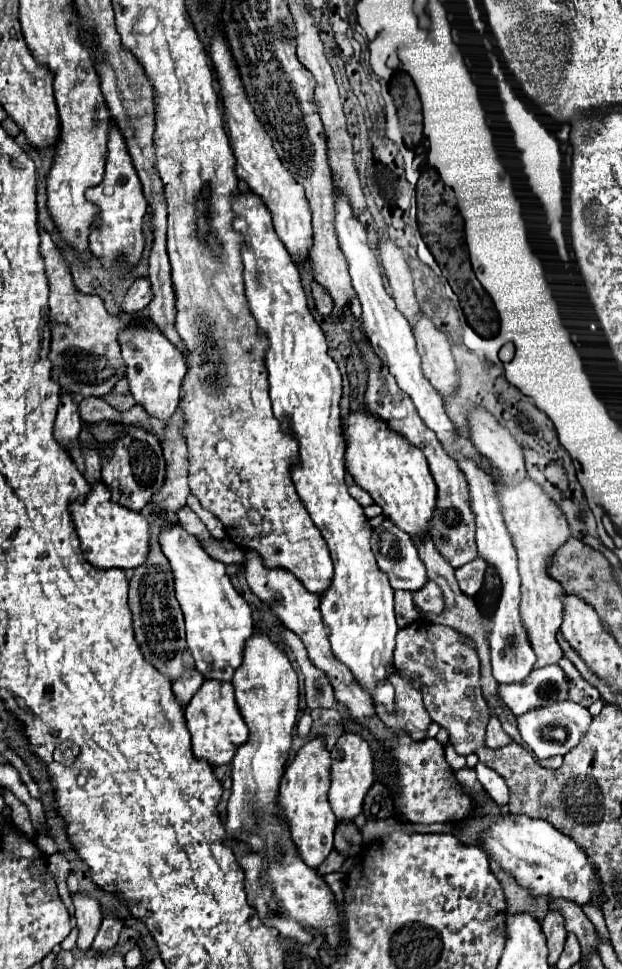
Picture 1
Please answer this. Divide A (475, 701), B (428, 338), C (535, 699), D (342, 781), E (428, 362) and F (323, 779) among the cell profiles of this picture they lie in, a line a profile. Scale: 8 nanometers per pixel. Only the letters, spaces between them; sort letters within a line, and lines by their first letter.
A
B E
C
D
F

